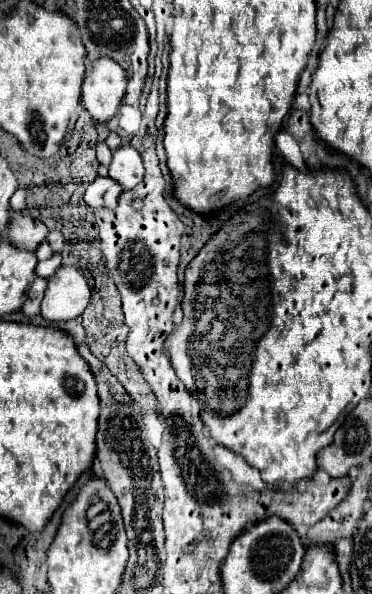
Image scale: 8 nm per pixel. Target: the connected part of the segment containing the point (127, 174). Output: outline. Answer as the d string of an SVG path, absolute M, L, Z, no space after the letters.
M131 145L113 151L113 161L109 165L109 177L115 179L123 189L133 189L143 181L143 161L137 149Z

